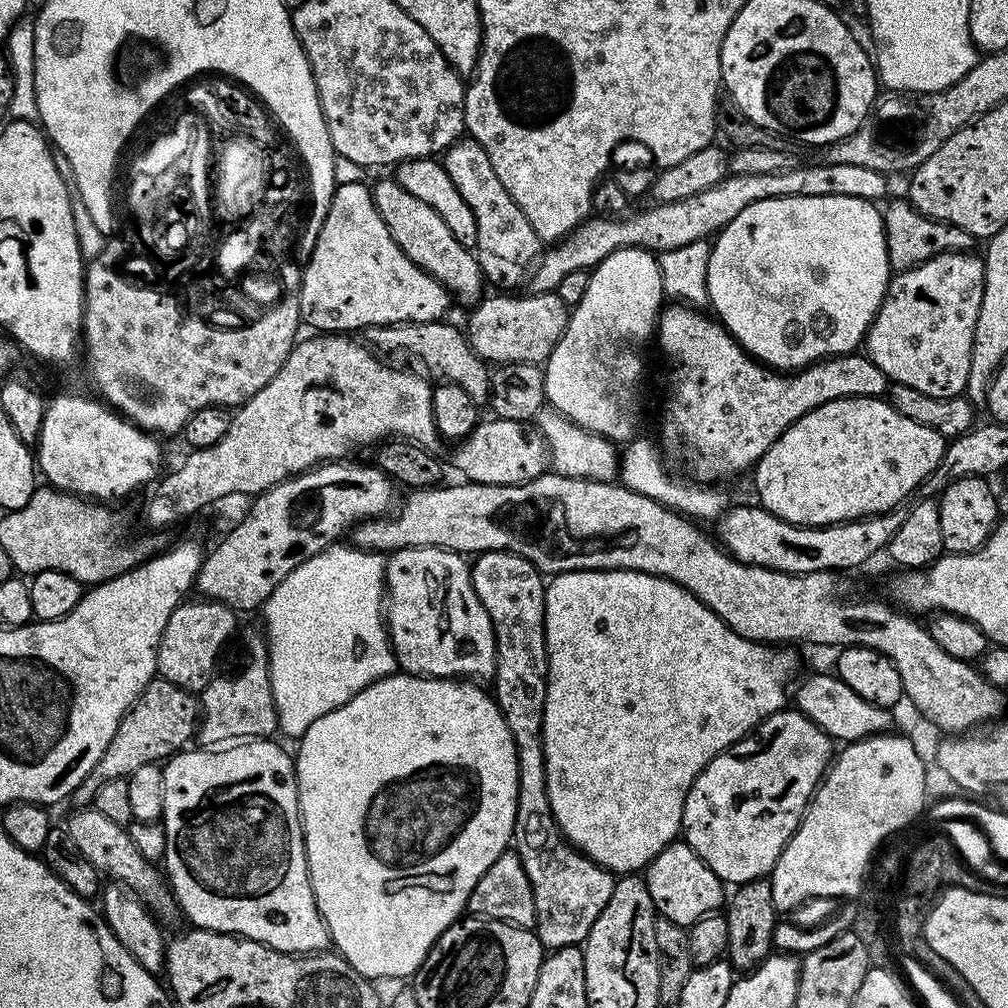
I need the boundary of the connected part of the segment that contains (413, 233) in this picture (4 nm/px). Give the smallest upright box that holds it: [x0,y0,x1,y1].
[372,179,486,308]

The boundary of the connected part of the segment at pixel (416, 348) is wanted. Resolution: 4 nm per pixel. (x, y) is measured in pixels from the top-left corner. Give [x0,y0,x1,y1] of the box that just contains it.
[366,322,492,405]

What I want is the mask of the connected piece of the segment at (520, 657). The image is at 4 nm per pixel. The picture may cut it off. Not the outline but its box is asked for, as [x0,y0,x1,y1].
[471,552,617,950]

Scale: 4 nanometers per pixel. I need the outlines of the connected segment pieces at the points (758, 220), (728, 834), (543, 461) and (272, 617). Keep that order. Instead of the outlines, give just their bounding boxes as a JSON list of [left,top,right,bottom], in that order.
[[708,196,890,370],[682,710,834,886],[455,418,549,484],[262,546,398,738]]

